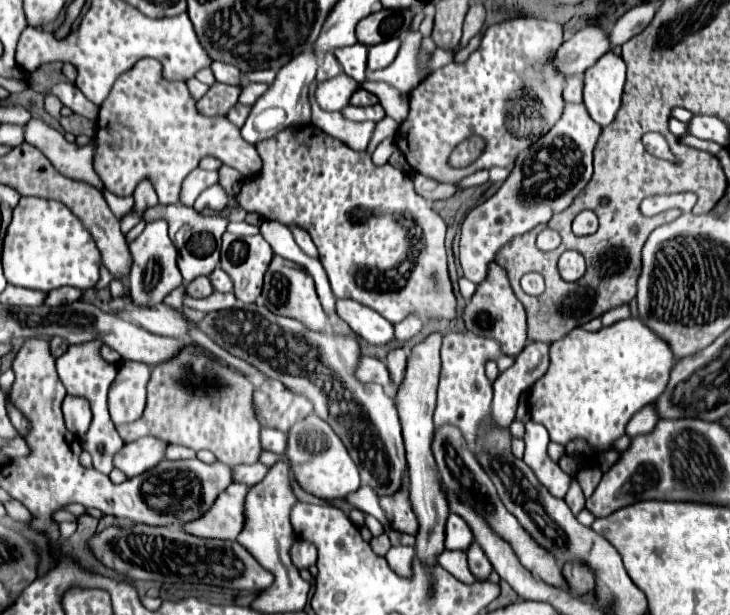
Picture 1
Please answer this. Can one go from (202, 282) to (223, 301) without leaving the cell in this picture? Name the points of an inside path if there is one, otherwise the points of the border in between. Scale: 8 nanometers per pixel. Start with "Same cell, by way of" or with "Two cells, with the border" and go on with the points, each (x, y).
Two cells, with the border (185, 293), (192, 298), (202, 299), (207, 298), (215, 291)

